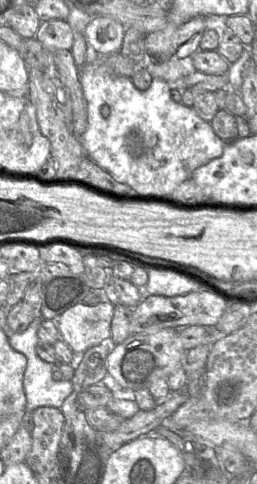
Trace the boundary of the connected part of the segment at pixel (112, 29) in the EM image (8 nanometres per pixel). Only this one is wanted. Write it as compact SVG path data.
M94 16L87 25L84 36L87 42L86 62L96 62L101 57L120 52L124 27L112 17Z

